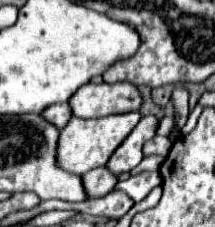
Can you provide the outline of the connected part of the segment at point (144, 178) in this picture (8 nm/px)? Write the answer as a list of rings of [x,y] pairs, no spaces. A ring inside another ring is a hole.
[[[140,172],[138,176],[130,176],[126,182],[118,182],[114,190],[124,190],[130,194],[134,202],[140,202],[154,186],[160,186],[162,178],[158,172]]]

